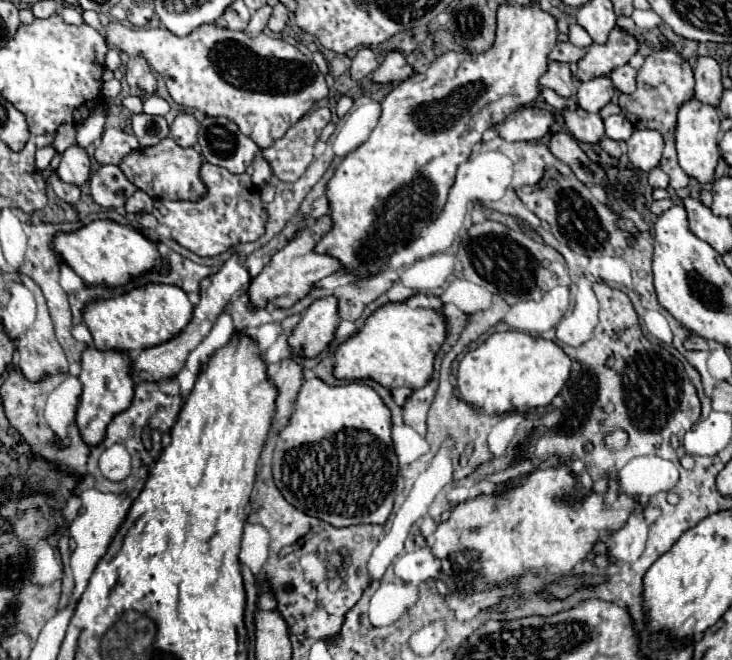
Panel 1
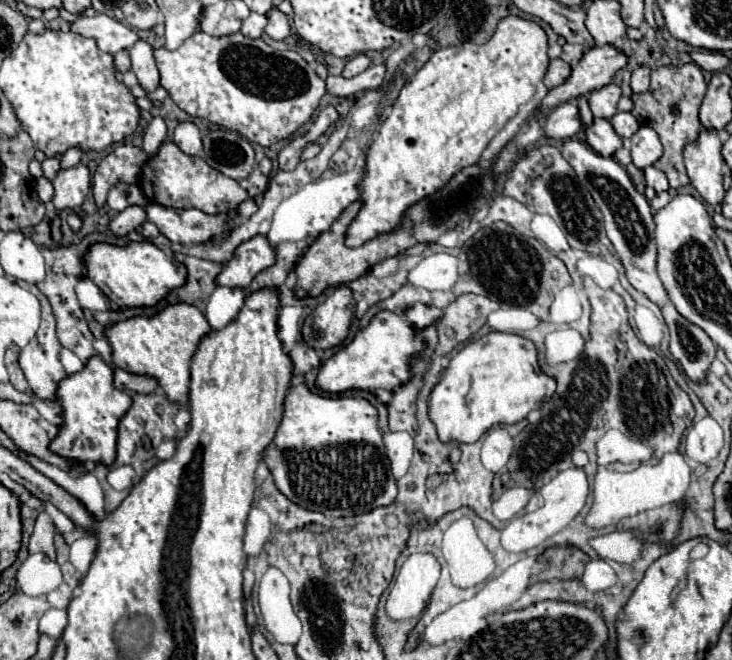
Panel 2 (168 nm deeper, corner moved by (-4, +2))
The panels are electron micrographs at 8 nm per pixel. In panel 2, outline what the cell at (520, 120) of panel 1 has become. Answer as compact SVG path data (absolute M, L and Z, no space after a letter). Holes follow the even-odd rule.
M565 102L557 106L541 120L541 128L547 138L555 138L555 140L573 138L581 130L581 116L577 106L573 102Z

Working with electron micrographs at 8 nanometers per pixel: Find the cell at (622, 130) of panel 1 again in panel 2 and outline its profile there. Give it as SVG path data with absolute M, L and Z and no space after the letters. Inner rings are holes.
M617 112L609 122L621 138L631 138L639 130L639 122L631 112Z

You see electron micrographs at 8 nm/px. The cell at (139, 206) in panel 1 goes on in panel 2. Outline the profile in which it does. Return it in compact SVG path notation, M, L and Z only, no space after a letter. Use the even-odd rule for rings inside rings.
M135 204L135 206L129 206L129 208L125 208L123 212L119 212L119 214L111 220L109 228L111 228L111 232L113 232L115 236L125 236L127 232L139 228L145 220L147 220L145 206L137 206L137 204Z

